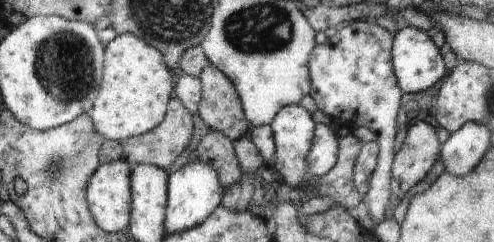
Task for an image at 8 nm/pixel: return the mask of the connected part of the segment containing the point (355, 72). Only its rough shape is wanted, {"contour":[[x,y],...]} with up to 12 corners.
{"contour":[[359,20],[312,51],[313,94],[327,116],[377,133],[363,200],[391,211],[401,88],[381,26]]}

